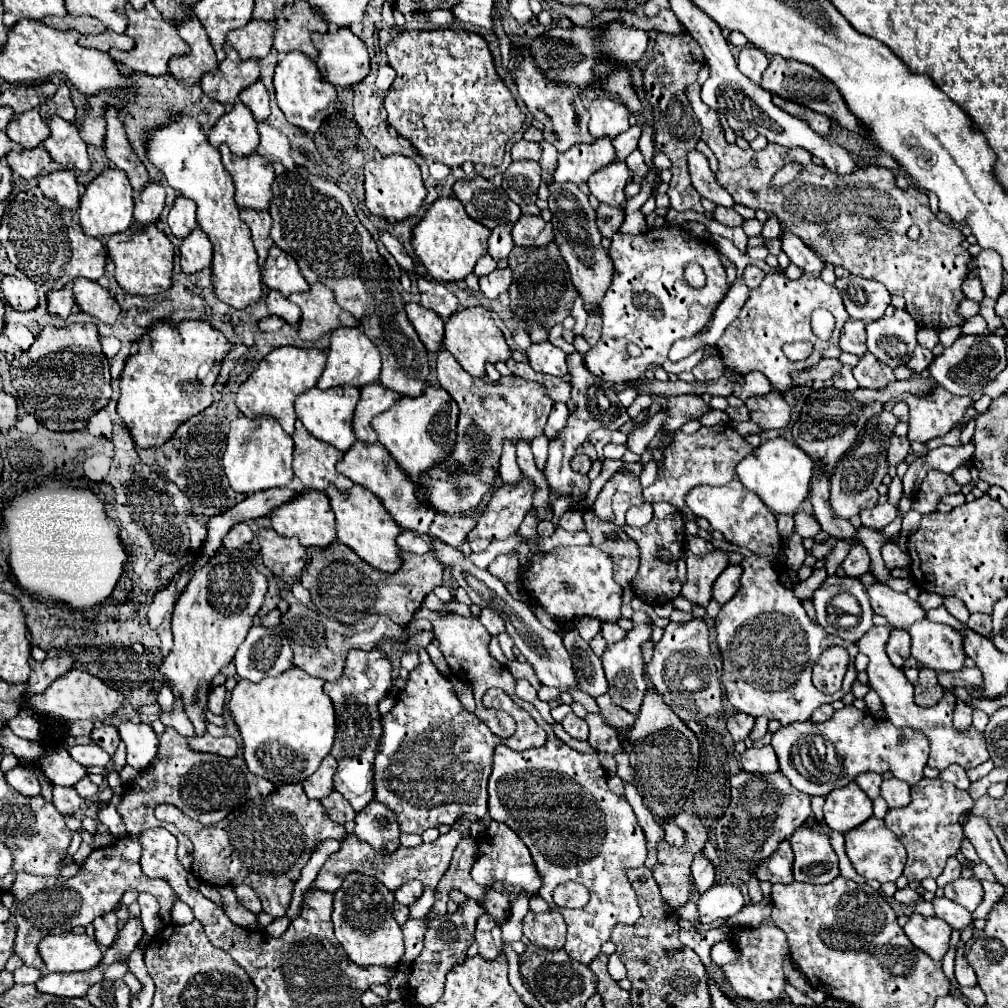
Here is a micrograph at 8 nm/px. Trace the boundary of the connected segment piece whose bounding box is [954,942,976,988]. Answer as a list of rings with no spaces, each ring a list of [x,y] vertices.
[[[958,942],[956,946],[956,964],[954,964],[954,972],[956,972],[956,980],[958,984],[964,986],[976,986],[976,974],[970,968],[970,964],[966,962],[966,954],[964,954],[964,942]]]

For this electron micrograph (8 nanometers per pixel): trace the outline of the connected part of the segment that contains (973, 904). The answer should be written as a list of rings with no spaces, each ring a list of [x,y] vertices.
[[[958,878],[956,882],[950,882],[948,886],[944,886],[944,896],[964,908],[968,908],[968,912],[974,912],[978,908],[978,904],[982,902],[982,884],[976,878]]]

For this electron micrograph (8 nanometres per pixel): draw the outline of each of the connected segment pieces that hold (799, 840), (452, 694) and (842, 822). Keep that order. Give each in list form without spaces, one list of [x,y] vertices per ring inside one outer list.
[[[802,824],[792,836],[790,846],[794,850],[794,880],[810,884],[828,884],[838,872],[838,856],[830,846],[830,838],[824,832],[812,830]]]
[[[418,650],[420,664],[410,672],[406,686],[396,696],[394,708],[382,716],[382,738],[374,760],[374,800],[386,804],[398,818],[400,830],[422,834],[440,824],[454,824],[464,814],[486,818],[488,792],[486,784],[492,770],[494,748],[505,742],[519,752],[538,748],[546,742],[544,730],[532,716],[518,708],[504,690],[487,690],[483,703],[500,708],[516,721],[516,732],[506,740],[490,732],[490,728],[468,712],[448,678],[432,664],[426,650]]]
[[[856,782],[844,788],[834,788],[826,796],[824,822],[836,832],[846,834],[848,830],[858,828],[870,816],[872,816],[872,800],[864,796],[864,792]]]

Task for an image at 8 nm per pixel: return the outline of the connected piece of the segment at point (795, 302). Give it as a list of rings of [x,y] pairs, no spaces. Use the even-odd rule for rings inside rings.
[[[766,274],[760,286],[750,292],[738,318],[722,334],[718,342],[718,352],[720,352],[722,364],[728,370],[740,376],[752,370],[758,370],[770,380],[774,390],[778,390],[780,394],[786,394],[794,388],[794,380],[790,378],[790,372],[802,372],[814,366],[816,362],[820,362],[822,350],[836,342],[840,328],[848,318],[850,316],[842,304],[840,292],[832,284],[826,284],[818,274],[802,274],[798,280],[788,280],[782,274]],[[816,308],[826,308],[836,318],[836,328],[832,332],[832,338],[826,342],[818,340],[810,328],[810,314]],[[796,340],[810,340],[816,346],[814,354],[804,362],[790,362],[782,352],[784,344],[796,342]]]

